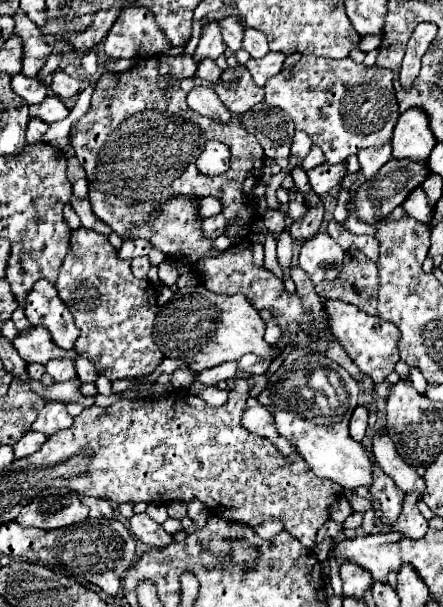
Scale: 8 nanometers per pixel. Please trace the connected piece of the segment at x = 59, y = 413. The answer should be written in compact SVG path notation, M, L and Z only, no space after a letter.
M48 402L36 422L32 424L34 432L42 432L46 436L52 436L54 432L58 432L60 428L68 428L72 424L72 416L66 412L66 404L62 402Z

